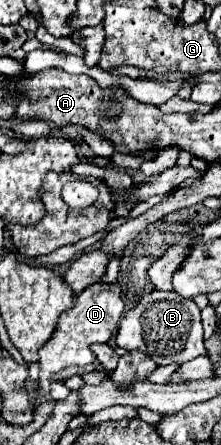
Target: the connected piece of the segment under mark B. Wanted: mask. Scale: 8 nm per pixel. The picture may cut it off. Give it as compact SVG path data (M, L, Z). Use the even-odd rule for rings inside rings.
M151 291L119 323L117 347L147 353L155 365L183 365L205 355L199 307L175 291Z

